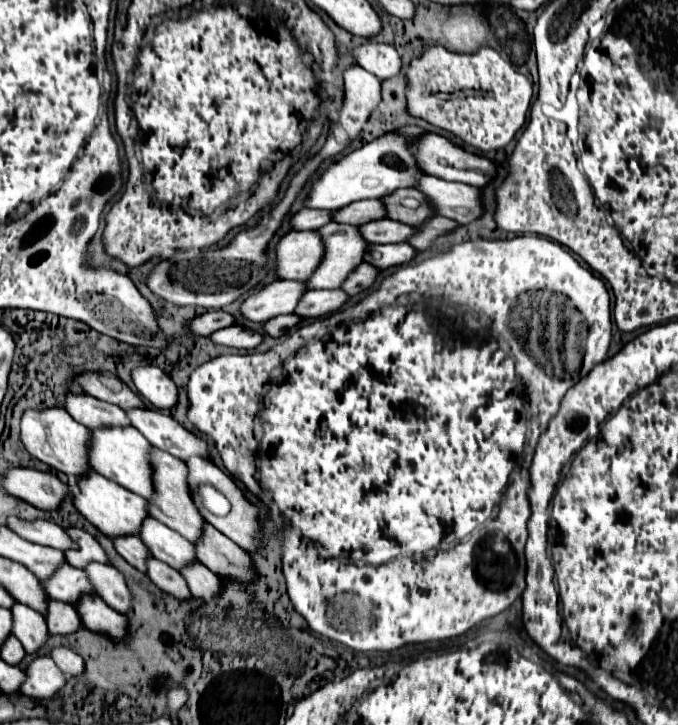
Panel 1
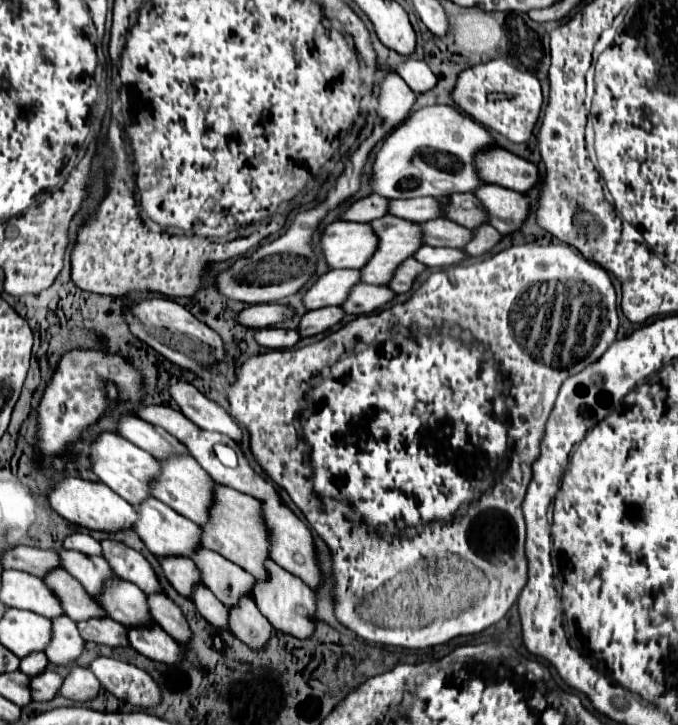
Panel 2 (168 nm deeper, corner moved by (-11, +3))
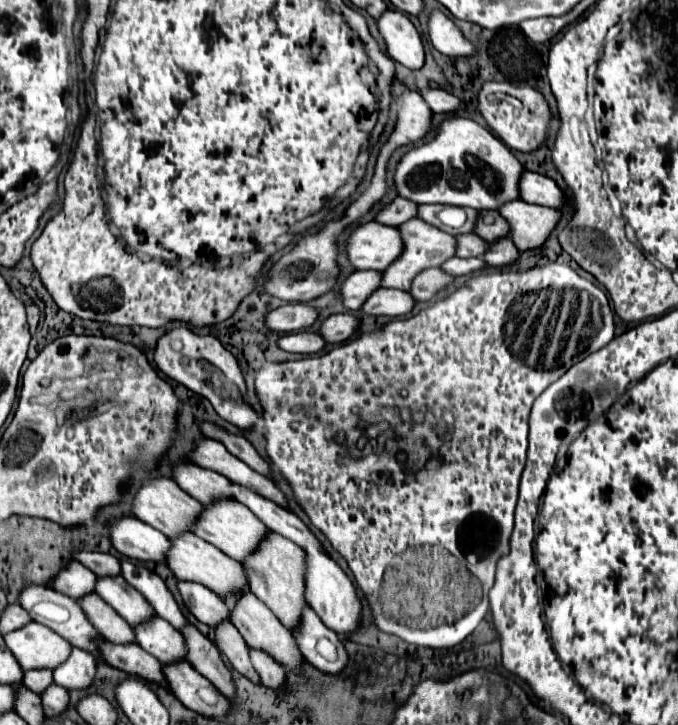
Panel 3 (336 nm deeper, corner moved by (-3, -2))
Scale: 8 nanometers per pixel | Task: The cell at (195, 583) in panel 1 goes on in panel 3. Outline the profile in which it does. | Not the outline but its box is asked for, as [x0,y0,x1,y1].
[249,646,285,688]

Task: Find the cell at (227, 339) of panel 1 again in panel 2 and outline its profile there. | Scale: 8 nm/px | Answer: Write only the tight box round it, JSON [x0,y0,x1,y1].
[255,327,301,349]

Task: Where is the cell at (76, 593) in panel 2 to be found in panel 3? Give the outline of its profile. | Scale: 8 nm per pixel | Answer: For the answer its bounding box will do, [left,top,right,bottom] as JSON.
[77,594,131,644]

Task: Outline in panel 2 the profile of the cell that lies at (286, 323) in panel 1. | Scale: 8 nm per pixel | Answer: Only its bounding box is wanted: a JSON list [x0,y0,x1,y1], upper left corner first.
[299,307,345,337]

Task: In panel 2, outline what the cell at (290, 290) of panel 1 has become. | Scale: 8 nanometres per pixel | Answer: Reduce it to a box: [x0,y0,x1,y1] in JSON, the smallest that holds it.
[303,269,359,309]

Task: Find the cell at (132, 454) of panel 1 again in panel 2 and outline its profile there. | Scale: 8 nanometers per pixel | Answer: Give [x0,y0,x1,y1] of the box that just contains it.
[151,455,217,525]

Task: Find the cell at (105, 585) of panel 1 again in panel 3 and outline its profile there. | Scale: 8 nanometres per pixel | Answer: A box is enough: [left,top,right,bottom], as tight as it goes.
[179,624,235,698]

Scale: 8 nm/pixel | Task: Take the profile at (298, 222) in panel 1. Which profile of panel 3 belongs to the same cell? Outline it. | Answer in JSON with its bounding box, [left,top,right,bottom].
[375,198,417,226]

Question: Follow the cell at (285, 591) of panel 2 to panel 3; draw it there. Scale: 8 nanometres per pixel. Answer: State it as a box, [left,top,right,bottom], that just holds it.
[291,606,347,672]

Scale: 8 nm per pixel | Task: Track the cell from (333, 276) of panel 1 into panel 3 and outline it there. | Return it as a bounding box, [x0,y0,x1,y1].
[381,220,455,290]

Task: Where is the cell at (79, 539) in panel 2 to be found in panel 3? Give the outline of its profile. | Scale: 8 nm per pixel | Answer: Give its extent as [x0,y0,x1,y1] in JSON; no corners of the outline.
[73,550,121,576]

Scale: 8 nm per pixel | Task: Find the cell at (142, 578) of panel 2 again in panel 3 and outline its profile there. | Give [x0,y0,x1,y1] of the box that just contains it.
[119,558,187,628]

